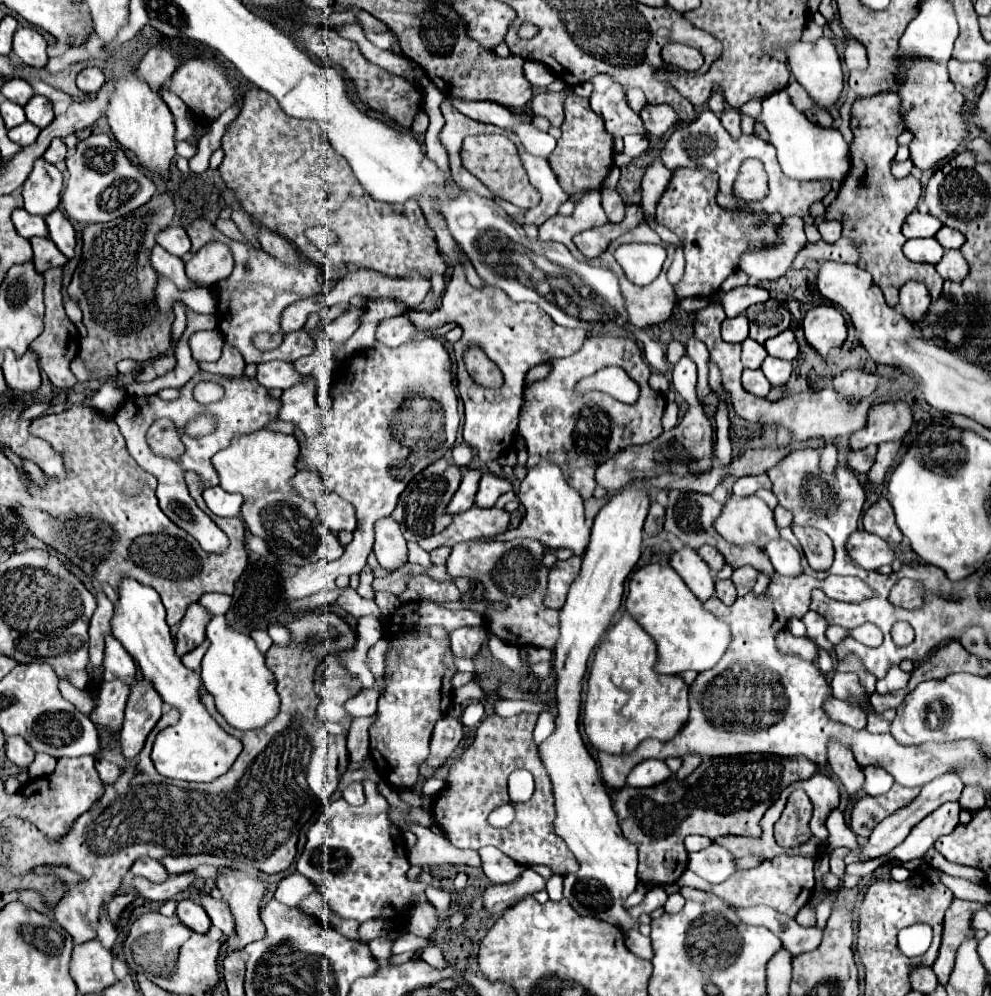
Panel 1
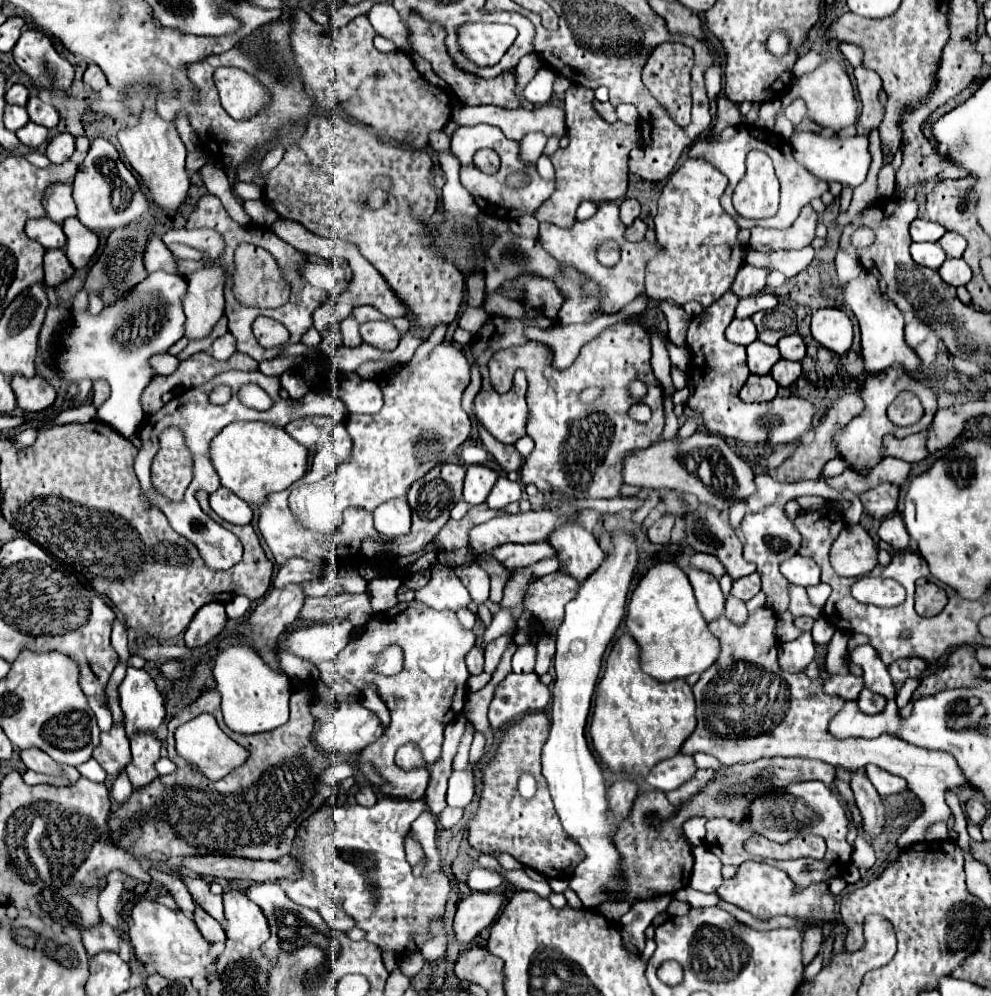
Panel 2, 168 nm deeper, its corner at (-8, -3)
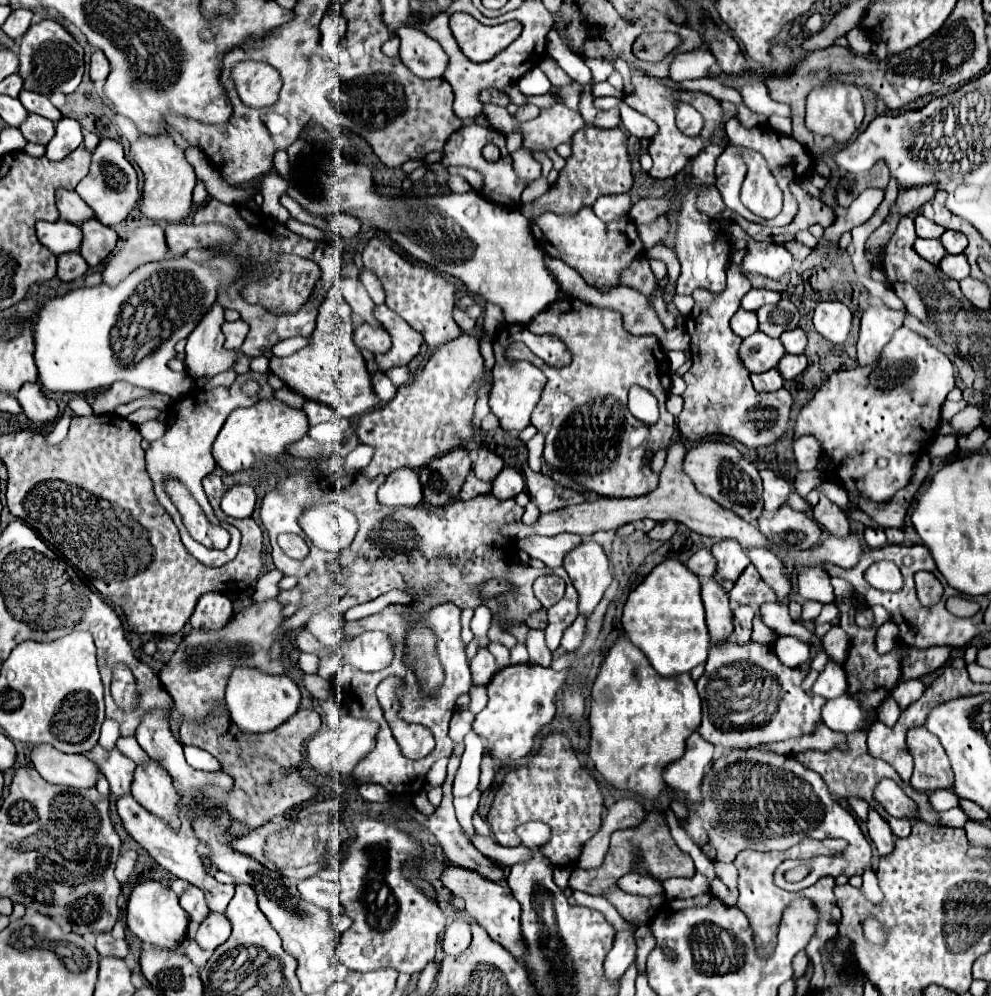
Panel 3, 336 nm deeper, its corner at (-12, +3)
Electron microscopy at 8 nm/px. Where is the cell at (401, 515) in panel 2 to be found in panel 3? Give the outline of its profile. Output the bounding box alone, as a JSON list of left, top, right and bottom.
[377,468,423,508]

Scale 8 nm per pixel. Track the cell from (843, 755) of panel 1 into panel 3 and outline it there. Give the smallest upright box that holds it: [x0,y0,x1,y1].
[867,808,895,856]

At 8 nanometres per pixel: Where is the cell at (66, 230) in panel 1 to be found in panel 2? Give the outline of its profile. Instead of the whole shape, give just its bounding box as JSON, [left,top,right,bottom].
[63,218,99,270]

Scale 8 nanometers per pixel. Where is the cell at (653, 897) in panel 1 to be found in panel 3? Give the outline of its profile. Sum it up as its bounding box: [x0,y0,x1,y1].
[605,922,637,980]

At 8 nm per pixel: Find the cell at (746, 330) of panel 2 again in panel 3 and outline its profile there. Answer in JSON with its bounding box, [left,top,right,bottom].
[731,308,759,338]

